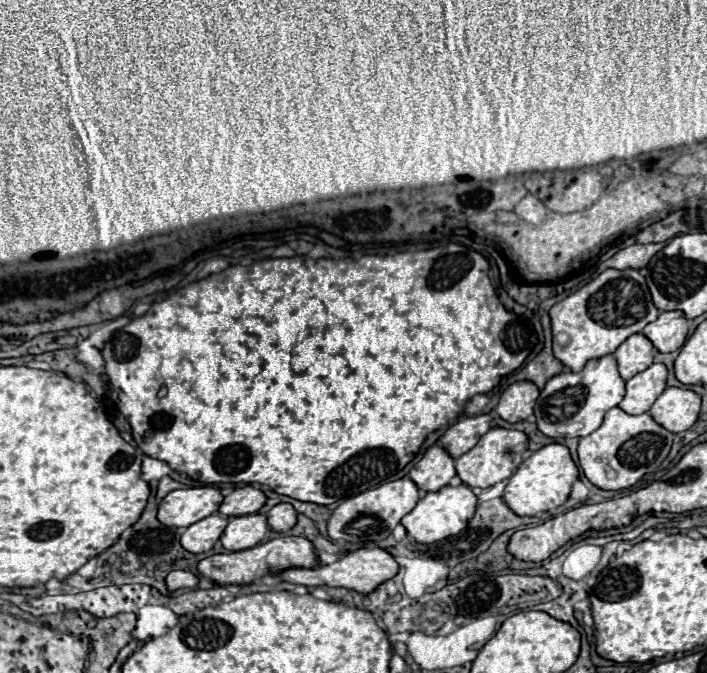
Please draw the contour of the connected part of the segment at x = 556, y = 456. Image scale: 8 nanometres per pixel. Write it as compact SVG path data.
M548 444L518 466L518 470L508 480L502 498L514 514L536 516L540 512L548 512L552 508L562 506L568 500L572 484L578 480L578 476L578 468L572 462L568 448L564 444Z

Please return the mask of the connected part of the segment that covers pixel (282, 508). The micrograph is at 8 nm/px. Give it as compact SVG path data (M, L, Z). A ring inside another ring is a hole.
M276 504L268 514L266 514L266 520L268 520L268 526L274 530L274 532L288 532L296 526L296 510L292 508L292 504Z

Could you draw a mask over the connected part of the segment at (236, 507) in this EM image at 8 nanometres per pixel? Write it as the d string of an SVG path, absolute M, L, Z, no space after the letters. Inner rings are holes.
M244 486L236 488L232 494L228 494L220 506L220 514L230 516L246 516L256 514L266 504L266 496L256 486Z

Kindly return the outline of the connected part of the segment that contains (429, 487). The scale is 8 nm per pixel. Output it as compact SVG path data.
M438 444L426 450L422 460L408 474L414 484L424 492L438 492L438 488L448 486L448 482L456 476L454 460L446 454L446 450Z

